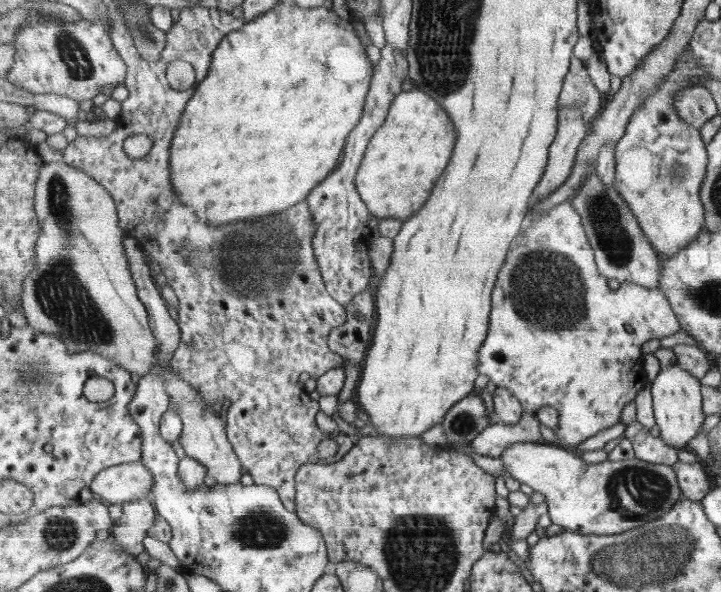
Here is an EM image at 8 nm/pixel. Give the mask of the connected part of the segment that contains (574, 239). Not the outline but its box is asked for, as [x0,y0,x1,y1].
[479,201,682,447]

